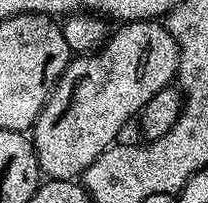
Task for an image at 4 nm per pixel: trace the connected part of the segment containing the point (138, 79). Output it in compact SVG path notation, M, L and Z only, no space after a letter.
M161 20L132 21L117 26L118 30L107 36L101 49L75 56L67 65L58 84L50 92L48 103L34 121L32 140L38 157L38 168L47 178L56 181L73 181L81 178L86 168L104 150L119 140L118 132L141 114L142 108L156 95L167 88L178 75L178 44L170 30Z

